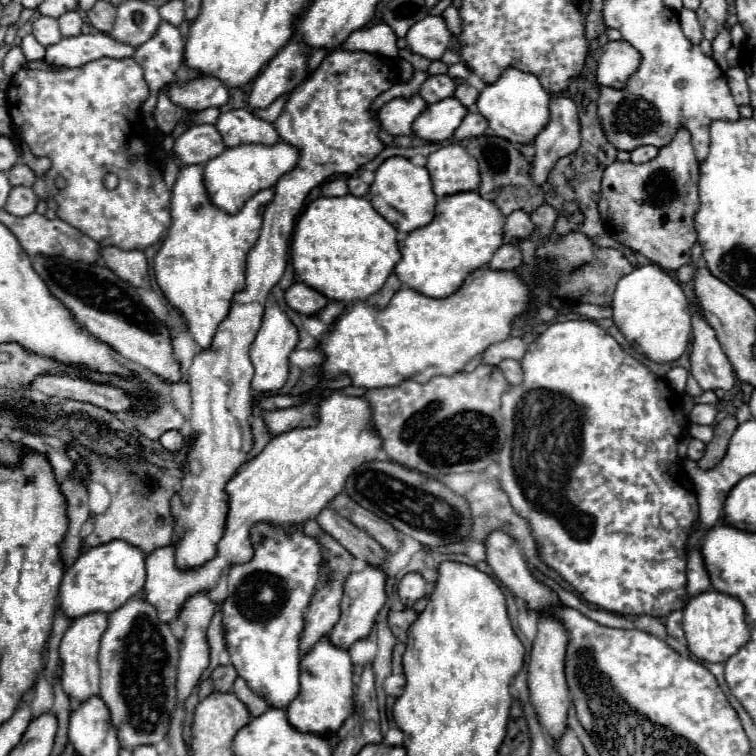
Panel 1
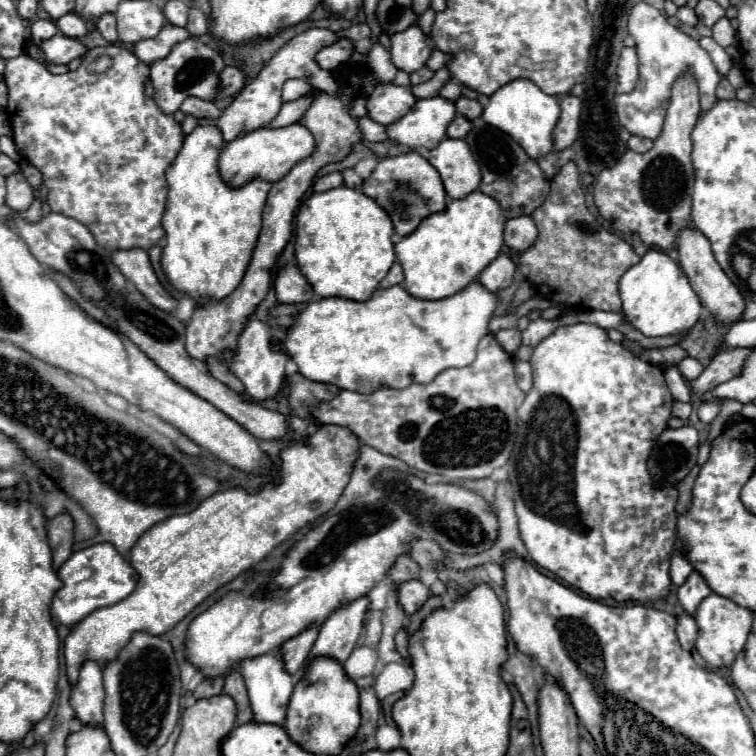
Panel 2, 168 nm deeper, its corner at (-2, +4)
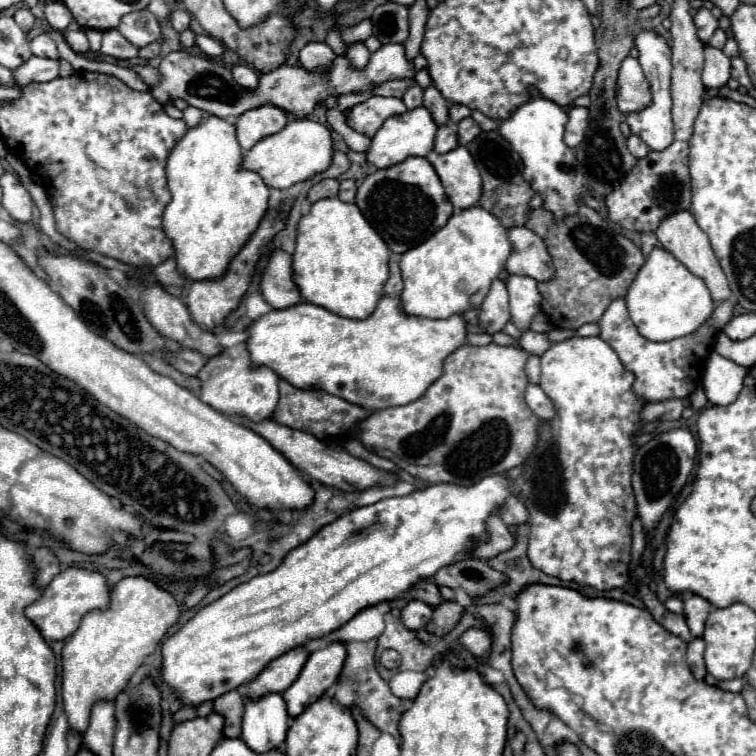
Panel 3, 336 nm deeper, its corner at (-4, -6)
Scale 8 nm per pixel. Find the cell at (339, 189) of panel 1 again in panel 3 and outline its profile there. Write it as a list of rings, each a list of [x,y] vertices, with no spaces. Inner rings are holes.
[[[322,180],[322,182],[318,182],[318,184],[314,184],[312,188],[310,188],[310,192],[308,192],[308,196],[306,196],[306,200],[308,202],[316,202],[316,200],[320,200],[320,198],[330,198],[330,196],[336,196],[338,194],[338,180]]]

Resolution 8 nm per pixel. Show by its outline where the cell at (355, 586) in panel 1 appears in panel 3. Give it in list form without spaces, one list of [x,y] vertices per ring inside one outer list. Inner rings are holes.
[[[332,642],[330,646],[308,656],[300,676],[292,682],[288,690],[282,692],[290,718],[302,714],[302,710],[314,704],[338,680],[344,658],[346,648],[340,642]]]

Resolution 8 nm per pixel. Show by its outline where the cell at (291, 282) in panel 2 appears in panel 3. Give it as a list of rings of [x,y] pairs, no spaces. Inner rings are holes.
[[[274,250],[262,272],[260,292],[272,308],[288,308],[300,302],[300,292],[292,280],[292,258]]]

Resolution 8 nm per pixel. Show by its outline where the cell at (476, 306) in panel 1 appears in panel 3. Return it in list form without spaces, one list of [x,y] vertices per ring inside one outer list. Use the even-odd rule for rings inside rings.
[[[390,296],[380,298],[376,310],[366,320],[342,318],[322,306],[300,302],[284,310],[270,310],[268,314],[256,318],[246,328],[246,332],[246,348],[254,368],[266,366],[292,386],[298,386],[302,390],[326,390],[328,394],[340,396],[366,410],[382,410],[418,400],[426,392],[426,388],[442,376],[444,358],[466,344],[466,322],[462,320],[462,316],[456,314],[444,320],[406,316],[400,300]]]

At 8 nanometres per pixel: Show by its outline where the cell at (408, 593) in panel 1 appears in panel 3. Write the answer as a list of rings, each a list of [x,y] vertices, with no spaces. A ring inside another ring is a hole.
[[[412,600],[402,610],[402,622],[408,630],[422,630],[430,622],[432,608],[420,600]]]

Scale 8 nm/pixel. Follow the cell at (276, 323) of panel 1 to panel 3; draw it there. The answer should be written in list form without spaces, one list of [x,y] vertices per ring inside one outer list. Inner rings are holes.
[[[246,344],[226,348],[222,354],[210,358],[196,378],[202,382],[200,390],[196,392],[198,398],[230,418],[244,416],[250,422],[262,422],[272,416],[274,406],[278,404],[278,380],[280,378],[266,366],[252,368]]]

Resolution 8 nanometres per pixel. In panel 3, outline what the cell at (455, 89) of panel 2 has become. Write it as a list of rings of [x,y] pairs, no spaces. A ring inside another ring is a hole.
[[[452,104],[450,106],[450,120],[452,122],[460,122],[462,118],[468,118],[472,114],[472,110],[468,106],[462,106],[462,104]]]

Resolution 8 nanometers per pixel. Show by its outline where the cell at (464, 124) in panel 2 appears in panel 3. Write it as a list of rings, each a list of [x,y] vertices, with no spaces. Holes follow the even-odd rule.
[[[446,124],[438,128],[438,134],[434,138],[434,152],[450,152],[458,146],[458,138],[456,138],[456,126],[454,124]]]

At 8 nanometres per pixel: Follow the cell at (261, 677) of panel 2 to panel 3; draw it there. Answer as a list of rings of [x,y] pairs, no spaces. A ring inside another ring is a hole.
[[[266,694],[260,700],[246,702],[240,738],[250,746],[250,750],[262,754],[284,742],[288,722],[290,716],[286,712],[284,698],[280,694]]]

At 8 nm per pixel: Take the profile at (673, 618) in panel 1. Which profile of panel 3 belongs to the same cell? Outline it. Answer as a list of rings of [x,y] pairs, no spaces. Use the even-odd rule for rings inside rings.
[[[694,638],[690,644],[688,644],[688,654],[686,654],[686,660],[688,660],[688,666],[694,674],[694,678],[698,680],[704,680],[706,676],[706,666],[704,666],[704,640],[702,638]]]

